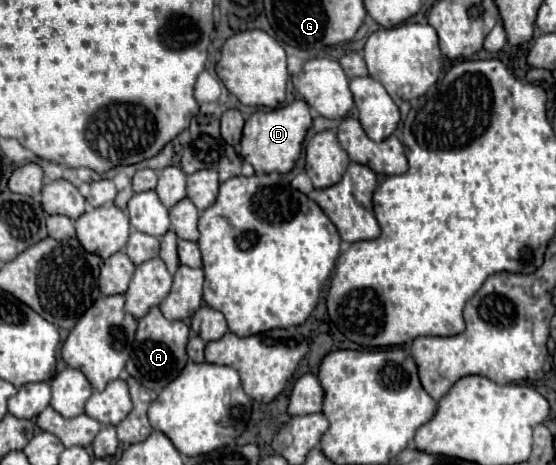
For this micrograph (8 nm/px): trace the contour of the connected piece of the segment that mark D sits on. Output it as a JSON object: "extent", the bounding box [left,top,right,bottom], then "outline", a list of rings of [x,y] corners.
{"extent":[240,100,312,174],"outline":[[[294,100],[292,104],[276,108],[272,112],[254,112],[244,126],[244,136],[240,142],[242,158],[250,162],[256,172],[286,174],[294,168],[296,160],[300,158],[302,142],[310,126],[312,126],[310,106],[304,100]]]}

